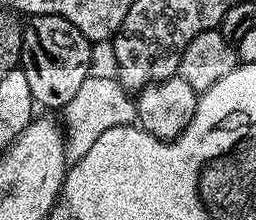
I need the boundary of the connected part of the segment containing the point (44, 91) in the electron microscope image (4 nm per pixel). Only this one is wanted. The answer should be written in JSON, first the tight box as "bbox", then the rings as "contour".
{"bbox":[19,16,93,110],"contour":[[[33,16],[24,24],[22,38],[22,54],[19,67],[24,69],[26,82],[30,82],[30,94],[37,105],[44,110],[56,108],[63,110],[78,94],[78,86],[86,82],[93,71],[92,68],[93,41],[87,40],[66,18],[61,16]]]}

